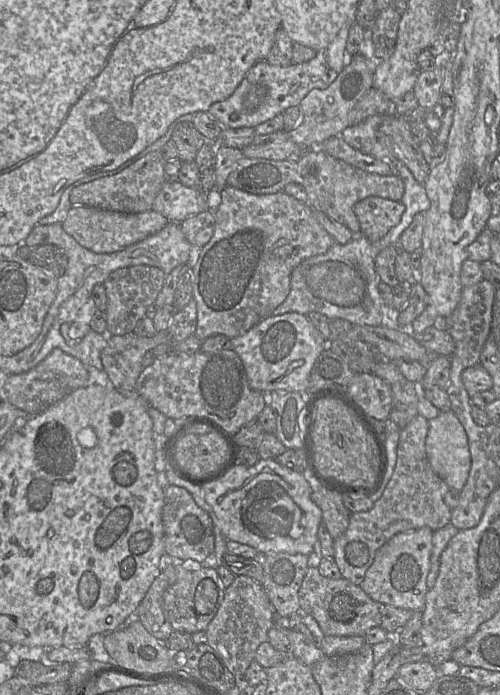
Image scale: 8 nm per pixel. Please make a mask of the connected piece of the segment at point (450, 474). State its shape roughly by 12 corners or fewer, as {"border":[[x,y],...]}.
{"border":[[452,411],[428,422],[431,468],[461,491],[471,467],[466,432]]}

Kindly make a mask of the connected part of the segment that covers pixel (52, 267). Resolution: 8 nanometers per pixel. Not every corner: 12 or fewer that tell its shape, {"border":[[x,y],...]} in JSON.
{"border":[[20,244],[21,259],[59,278],[67,269],[67,256],[52,244]]}

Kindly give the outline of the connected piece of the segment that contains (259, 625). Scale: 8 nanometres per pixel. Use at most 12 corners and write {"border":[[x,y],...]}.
{"border":[[236,576],[207,644],[244,676],[275,611],[261,584]]}

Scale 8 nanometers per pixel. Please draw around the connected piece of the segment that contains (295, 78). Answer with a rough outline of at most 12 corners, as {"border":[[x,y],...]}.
{"border":[[355,17],[300,64],[254,65],[208,114],[256,127],[326,89],[344,69]]}

